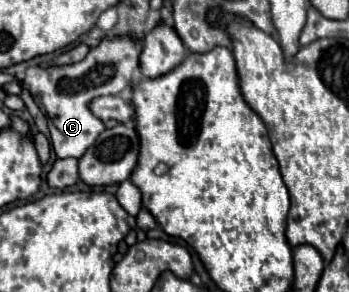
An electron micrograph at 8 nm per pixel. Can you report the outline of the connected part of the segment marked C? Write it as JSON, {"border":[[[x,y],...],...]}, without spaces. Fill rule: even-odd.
{"border":[[[103,36],[101,42],[93,46],[81,62],[47,68],[37,64],[25,70],[21,84],[31,92],[33,98],[39,98],[39,104],[47,114],[51,144],[57,158],[81,158],[105,130],[105,124],[91,112],[89,104],[97,96],[115,96],[127,90],[133,84],[135,70],[139,68],[139,54],[141,40],[131,36]]]}

